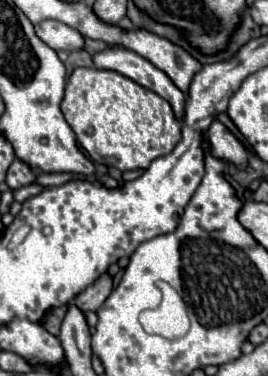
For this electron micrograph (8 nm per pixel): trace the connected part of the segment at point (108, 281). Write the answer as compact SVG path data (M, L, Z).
M105 273L101 275L101 279L97 279L93 285L89 285L85 291L81 291L81 295L77 295L77 299L73 301L83 313L85 311L97 311L101 307L101 303L109 297L113 289L113 279Z

